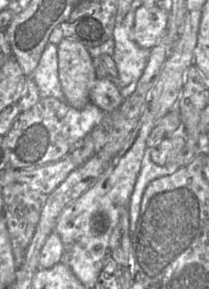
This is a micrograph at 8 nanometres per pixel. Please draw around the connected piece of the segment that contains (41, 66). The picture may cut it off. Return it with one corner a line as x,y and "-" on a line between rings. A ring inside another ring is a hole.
57,26
49,37
39,63
31,75
38,86
40,98
54,97
65,100
58,77
58,47
64,38
62,29

